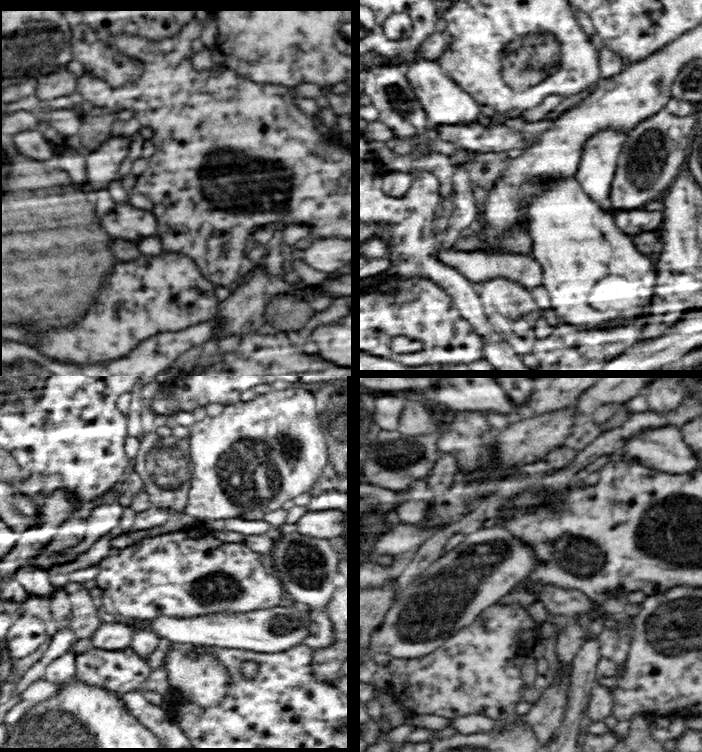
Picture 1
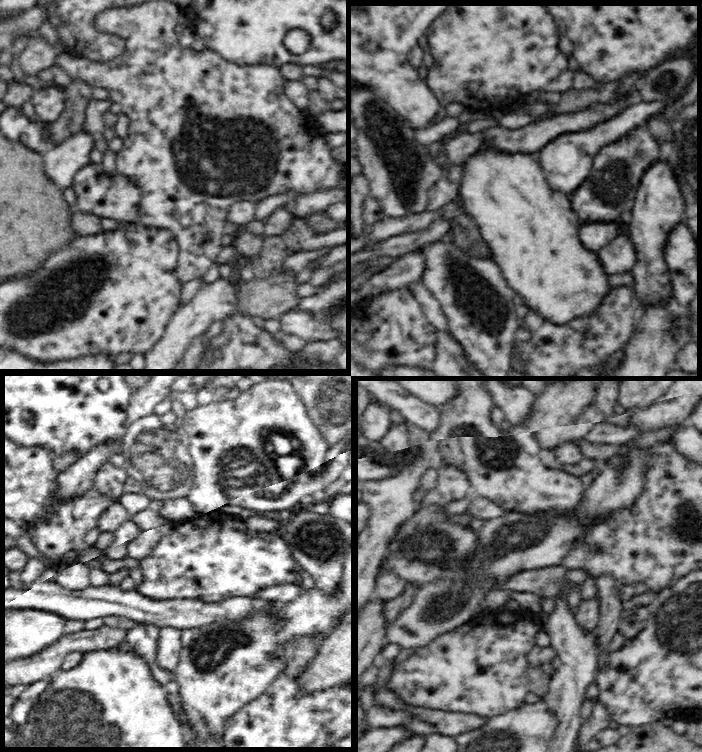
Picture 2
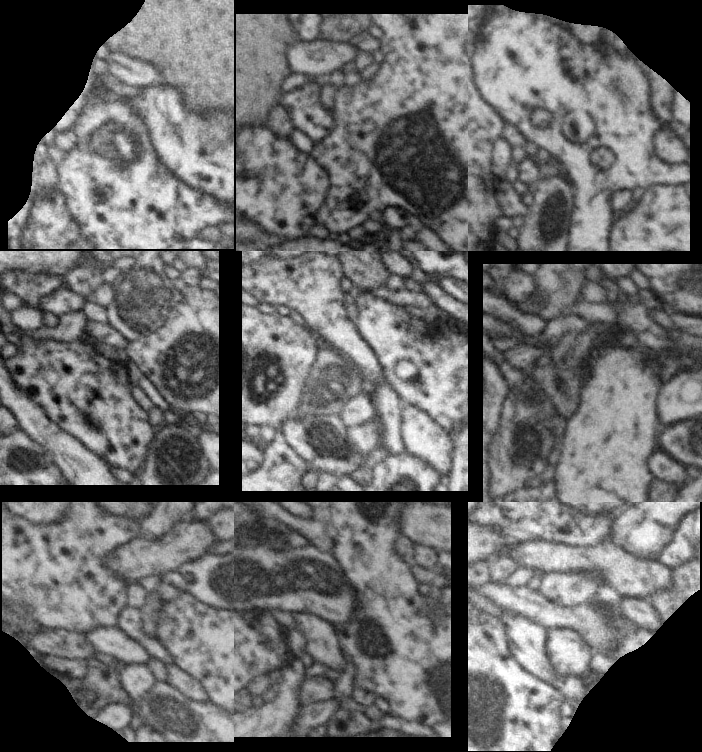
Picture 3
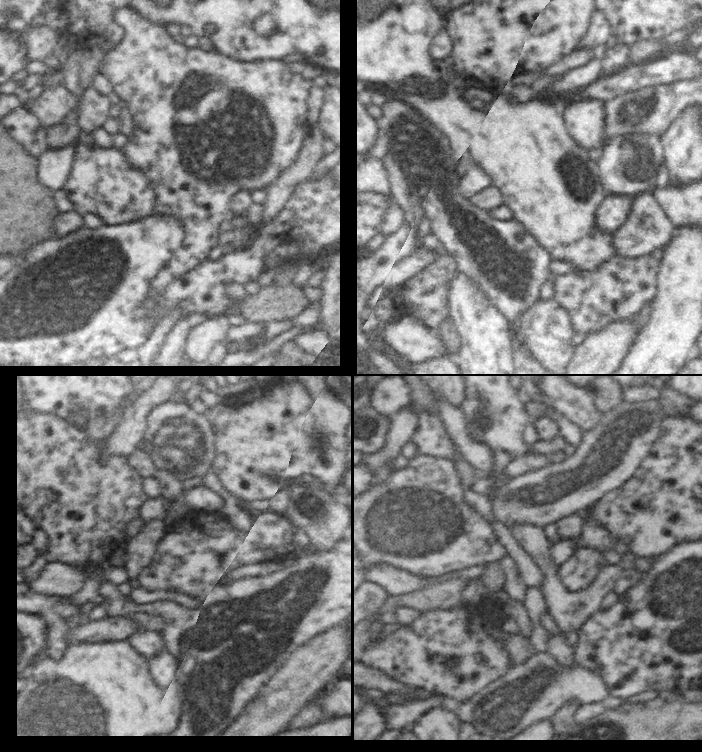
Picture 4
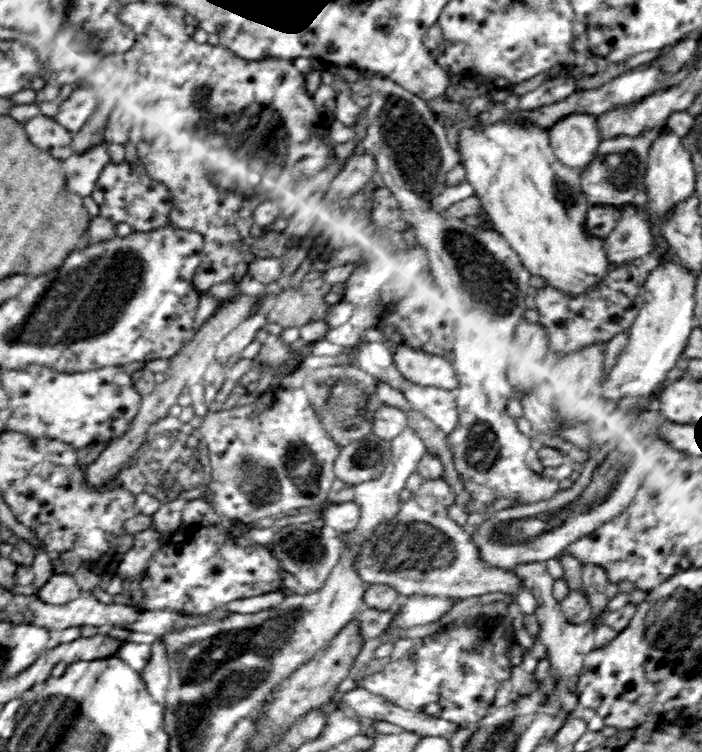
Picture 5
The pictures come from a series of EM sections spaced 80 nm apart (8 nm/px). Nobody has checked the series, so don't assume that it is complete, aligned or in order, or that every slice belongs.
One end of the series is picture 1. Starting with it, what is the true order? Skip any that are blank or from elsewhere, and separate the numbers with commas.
1, 3, 2, 5, 4

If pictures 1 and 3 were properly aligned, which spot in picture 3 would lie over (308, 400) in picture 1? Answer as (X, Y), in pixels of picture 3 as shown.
(312, 359)

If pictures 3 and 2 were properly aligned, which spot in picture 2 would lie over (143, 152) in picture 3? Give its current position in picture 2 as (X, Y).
(24, 361)

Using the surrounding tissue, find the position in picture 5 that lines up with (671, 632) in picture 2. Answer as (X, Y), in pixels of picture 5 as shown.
(658, 637)

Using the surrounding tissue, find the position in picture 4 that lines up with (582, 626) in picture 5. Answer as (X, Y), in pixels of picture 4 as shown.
(583, 598)

